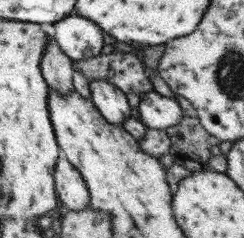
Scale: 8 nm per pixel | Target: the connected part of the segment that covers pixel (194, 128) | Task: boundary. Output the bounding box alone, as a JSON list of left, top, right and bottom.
[165,116,220,172]

